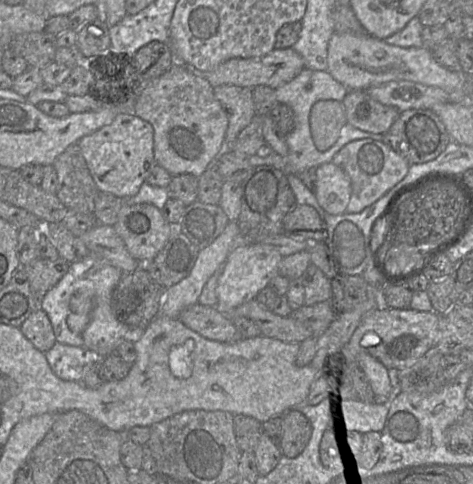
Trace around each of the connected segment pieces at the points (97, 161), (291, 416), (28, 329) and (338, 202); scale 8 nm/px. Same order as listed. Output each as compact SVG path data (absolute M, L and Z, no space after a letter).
M119 114L111 123L83 137L77 144L100 193L121 199L136 195L156 165L154 129L134 114Z
M291 410L284 414L283 436L280 441L282 455L296 458L305 450L312 434L311 424L299 410Z
M40 307L20 326L21 332L41 352L47 352L57 342L51 321Z
M333 162L317 167L315 195L320 206L332 215L347 211L352 193L347 173Z

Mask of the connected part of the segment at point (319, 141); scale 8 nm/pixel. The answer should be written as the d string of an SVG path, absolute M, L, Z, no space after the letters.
M320 100L311 110L310 126L316 147L320 151L330 149L339 139L348 123L344 103L338 100Z

